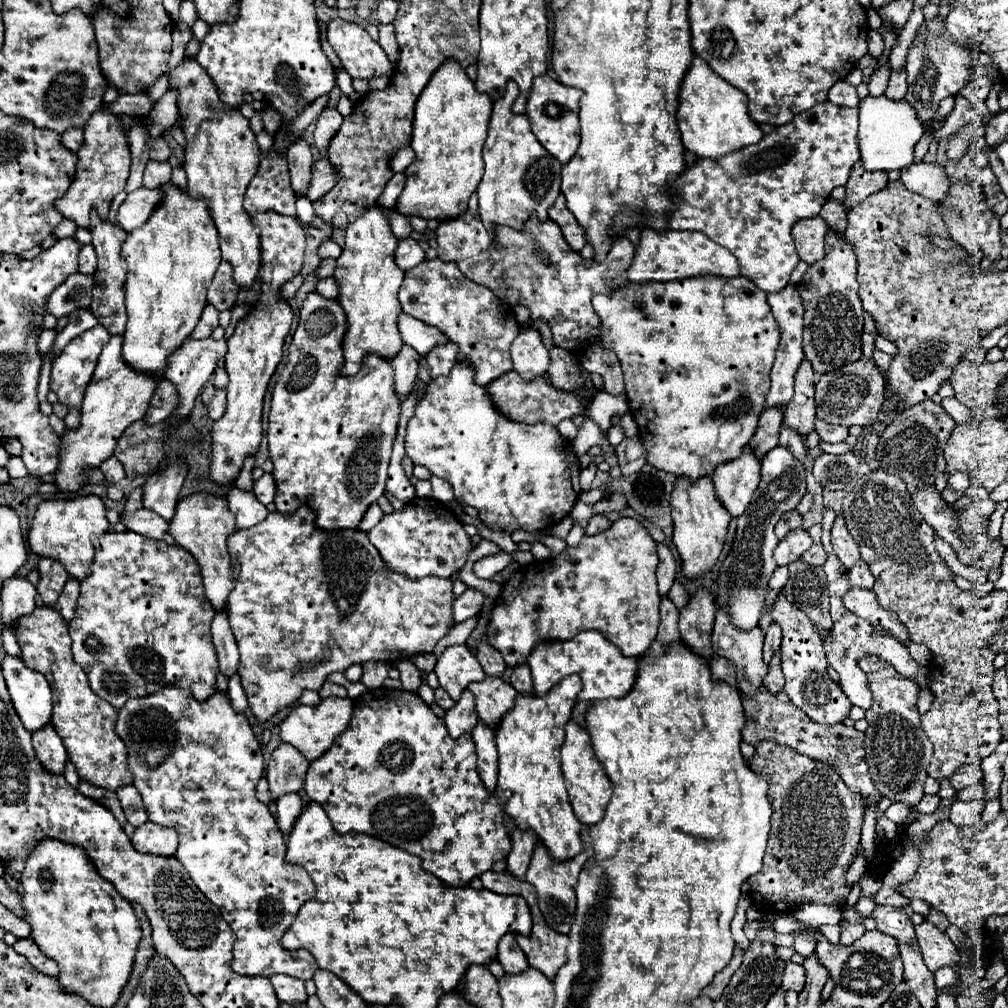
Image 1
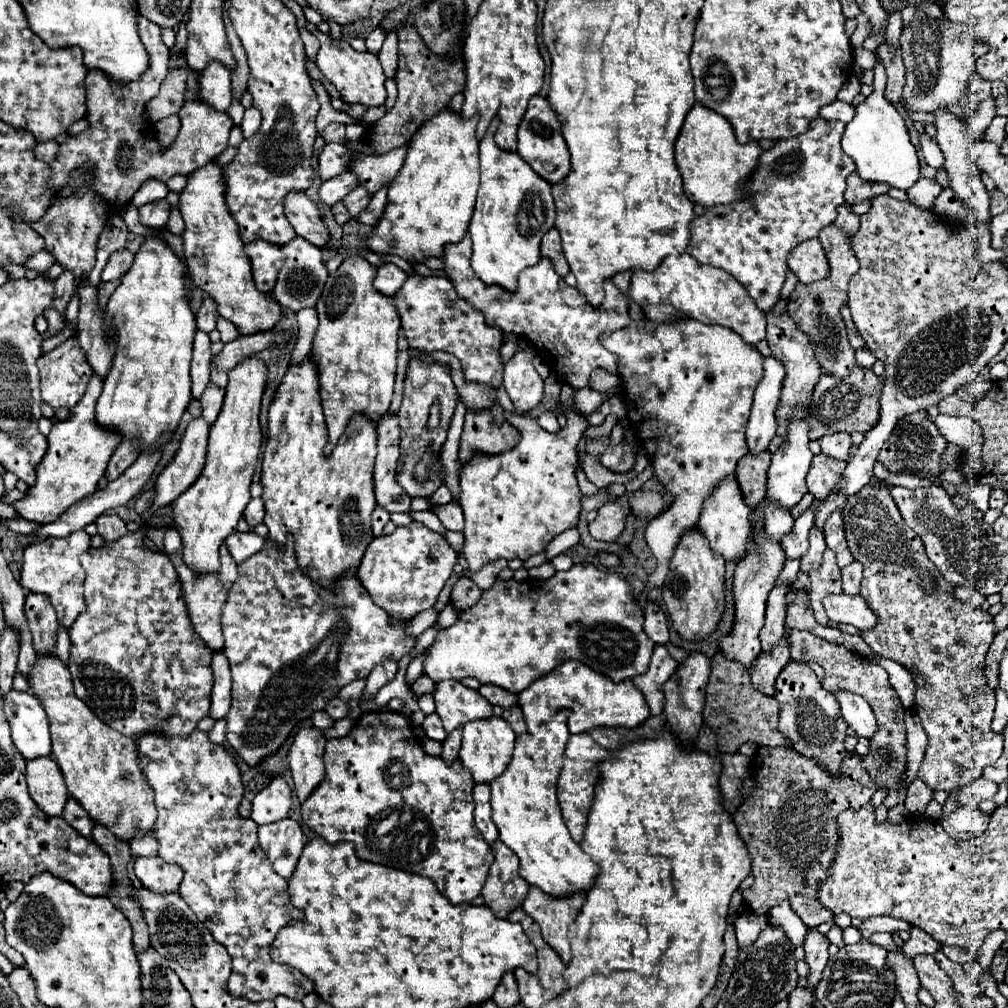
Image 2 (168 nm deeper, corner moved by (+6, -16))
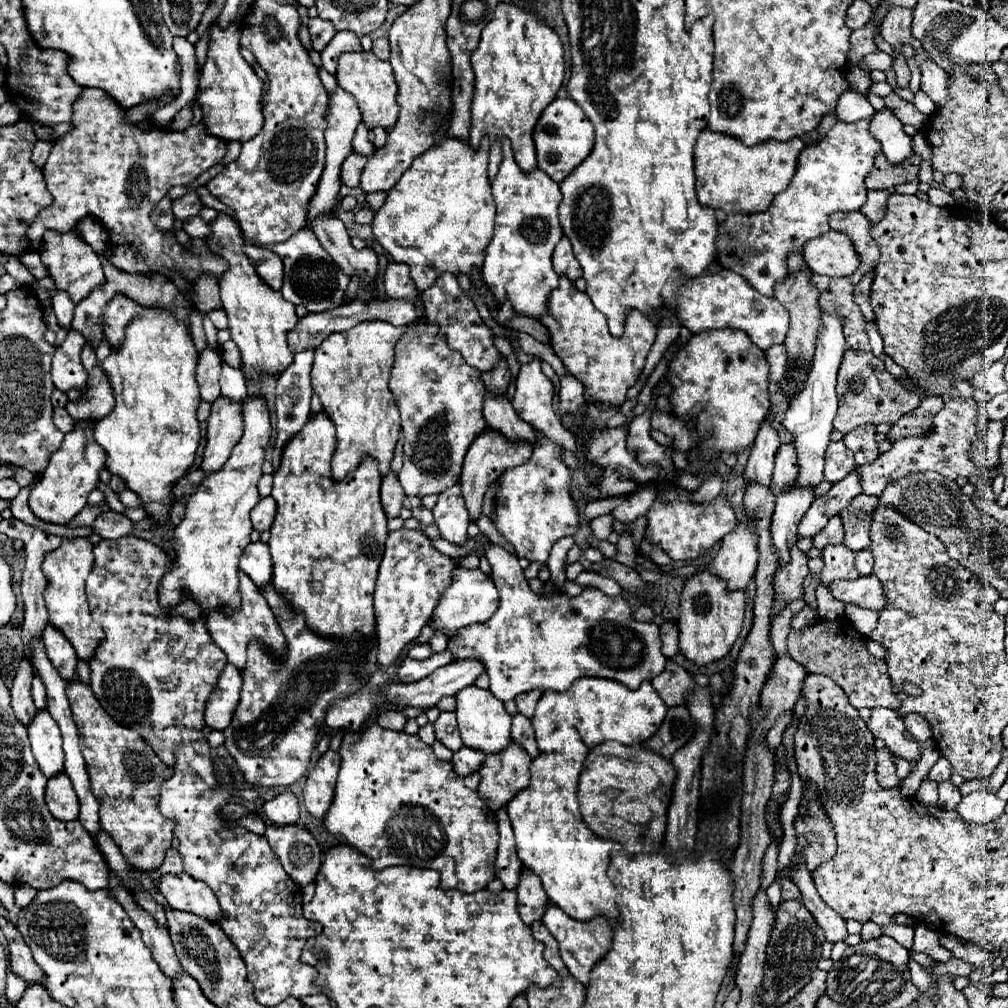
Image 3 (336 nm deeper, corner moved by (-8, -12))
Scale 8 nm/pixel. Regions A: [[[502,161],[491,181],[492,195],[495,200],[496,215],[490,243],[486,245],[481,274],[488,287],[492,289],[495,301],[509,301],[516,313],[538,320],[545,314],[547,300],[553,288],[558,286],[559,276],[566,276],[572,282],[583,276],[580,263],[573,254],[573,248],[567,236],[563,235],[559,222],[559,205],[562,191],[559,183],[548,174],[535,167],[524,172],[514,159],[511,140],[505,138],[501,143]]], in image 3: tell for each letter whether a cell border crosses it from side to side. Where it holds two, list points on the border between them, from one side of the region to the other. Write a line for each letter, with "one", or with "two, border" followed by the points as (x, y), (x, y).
A: two, border (562, 234), (553, 247), (551, 254), (552, 267), (558, 276)

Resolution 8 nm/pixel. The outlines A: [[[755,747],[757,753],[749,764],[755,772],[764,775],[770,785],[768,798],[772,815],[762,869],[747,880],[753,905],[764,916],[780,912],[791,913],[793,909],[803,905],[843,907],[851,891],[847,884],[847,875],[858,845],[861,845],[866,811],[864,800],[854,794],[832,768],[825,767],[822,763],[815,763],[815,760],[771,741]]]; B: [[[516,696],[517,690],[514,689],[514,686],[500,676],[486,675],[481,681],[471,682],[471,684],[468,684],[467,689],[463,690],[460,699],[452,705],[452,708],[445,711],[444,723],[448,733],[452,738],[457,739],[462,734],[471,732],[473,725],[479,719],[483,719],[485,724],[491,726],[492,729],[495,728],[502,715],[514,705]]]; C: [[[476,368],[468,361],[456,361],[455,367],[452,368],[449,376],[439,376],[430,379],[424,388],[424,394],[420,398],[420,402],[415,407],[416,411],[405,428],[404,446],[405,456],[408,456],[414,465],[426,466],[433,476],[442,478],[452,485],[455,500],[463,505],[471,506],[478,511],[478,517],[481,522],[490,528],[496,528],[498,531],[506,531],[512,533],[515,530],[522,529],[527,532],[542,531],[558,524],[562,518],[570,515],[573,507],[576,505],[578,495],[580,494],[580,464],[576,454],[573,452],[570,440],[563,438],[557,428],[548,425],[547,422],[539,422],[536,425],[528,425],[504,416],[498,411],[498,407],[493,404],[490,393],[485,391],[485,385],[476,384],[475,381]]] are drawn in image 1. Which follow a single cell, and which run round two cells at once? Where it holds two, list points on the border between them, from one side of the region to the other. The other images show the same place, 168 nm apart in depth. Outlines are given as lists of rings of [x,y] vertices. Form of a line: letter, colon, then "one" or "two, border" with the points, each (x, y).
A: one
B: two, border (467, 688), (473, 695), (475, 710), (479, 718)
C: one

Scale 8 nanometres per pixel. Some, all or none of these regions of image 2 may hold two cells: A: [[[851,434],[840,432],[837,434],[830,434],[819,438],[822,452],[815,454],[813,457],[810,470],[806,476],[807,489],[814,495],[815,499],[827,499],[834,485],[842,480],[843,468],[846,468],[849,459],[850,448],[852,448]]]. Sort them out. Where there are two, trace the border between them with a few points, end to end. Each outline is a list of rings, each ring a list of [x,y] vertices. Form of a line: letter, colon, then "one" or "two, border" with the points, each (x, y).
A: two, border (820, 453), (833, 457), (846, 461)

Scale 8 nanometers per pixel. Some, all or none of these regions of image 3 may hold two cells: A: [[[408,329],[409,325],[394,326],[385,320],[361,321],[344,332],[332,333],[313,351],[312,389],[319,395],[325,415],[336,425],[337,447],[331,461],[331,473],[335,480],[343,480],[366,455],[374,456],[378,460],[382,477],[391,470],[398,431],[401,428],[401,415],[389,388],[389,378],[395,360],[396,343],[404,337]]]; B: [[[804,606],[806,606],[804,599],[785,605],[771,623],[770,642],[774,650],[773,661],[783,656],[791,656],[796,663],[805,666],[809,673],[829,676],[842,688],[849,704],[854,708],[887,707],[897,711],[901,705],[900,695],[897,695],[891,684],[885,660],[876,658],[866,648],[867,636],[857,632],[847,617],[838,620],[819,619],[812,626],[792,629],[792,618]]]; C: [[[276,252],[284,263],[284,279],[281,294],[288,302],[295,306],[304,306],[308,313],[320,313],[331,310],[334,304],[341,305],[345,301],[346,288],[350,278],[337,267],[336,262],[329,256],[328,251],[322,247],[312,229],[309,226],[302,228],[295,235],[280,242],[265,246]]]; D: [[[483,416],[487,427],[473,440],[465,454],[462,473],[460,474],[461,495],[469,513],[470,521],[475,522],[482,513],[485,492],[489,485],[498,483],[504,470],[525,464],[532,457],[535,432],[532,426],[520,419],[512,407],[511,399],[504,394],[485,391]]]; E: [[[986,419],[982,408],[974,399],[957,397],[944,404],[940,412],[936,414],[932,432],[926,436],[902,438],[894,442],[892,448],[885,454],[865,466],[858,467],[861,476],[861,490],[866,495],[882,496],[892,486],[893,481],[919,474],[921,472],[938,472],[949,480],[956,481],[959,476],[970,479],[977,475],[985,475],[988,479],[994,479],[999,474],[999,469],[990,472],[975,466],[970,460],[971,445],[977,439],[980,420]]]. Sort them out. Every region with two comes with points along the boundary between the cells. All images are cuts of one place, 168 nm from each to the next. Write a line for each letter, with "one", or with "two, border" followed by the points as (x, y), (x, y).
A: one
B: two, border (793, 629), (786, 636), (787, 650), (790, 655)
C: one
D: two, border (487, 427), (501, 431), (511, 439), (527, 439), (532, 443)
E: one

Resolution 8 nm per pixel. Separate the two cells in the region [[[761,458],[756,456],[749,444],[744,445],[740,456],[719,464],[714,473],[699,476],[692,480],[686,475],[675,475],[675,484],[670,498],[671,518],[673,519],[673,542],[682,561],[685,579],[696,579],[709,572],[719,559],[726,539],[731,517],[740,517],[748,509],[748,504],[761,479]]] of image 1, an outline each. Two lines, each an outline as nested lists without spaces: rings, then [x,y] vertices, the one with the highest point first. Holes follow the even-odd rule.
[[[745,444],[740,456],[735,457],[735,460],[723,462],[714,469],[713,480],[716,494],[730,512],[731,517],[740,517],[748,509],[753,493],[760,483],[761,468],[761,458],[756,456],[749,444]]]
[[[713,473],[692,480],[686,475],[675,475],[670,498],[673,519],[673,542],[682,561],[685,579],[696,579],[709,572],[719,559],[726,539],[731,515],[716,494]]]

